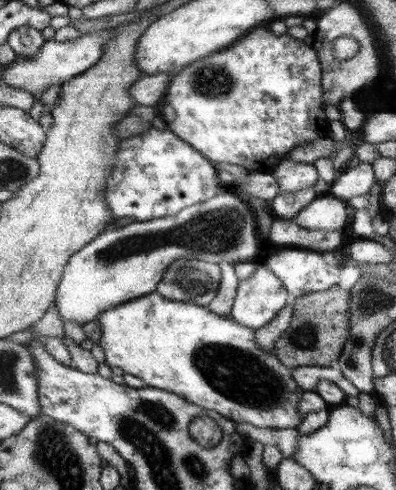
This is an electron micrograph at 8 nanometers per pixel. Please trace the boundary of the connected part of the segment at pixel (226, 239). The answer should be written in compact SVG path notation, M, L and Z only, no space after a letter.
M232 188L216 195L207 202L201 202L185 208L179 214L149 221L134 221L125 226L105 229L83 250L73 254L62 277L61 285L56 291L56 306L63 322L69 321L83 325L97 320L104 311L115 309L122 303L152 294L163 281L171 263L181 259L205 260L209 263L239 263L255 261L259 251L257 228L253 221L253 213L247 205L247 199L240 196Z

